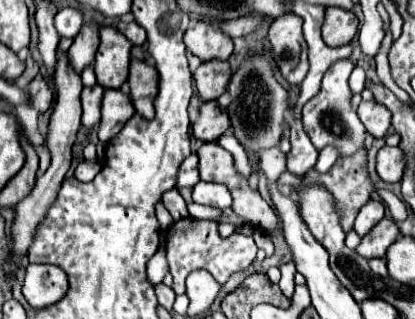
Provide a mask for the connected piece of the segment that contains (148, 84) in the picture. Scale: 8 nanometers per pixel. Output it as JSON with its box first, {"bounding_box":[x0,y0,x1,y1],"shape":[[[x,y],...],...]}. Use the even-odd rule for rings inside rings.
{"bounding_box":[129,58,159,118],"shape":[[[133,58],[131,66],[129,66],[129,96],[133,100],[135,110],[143,116],[143,118],[153,118],[155,108],[155,96],[159,92],[159,74],[153,66]]]}

